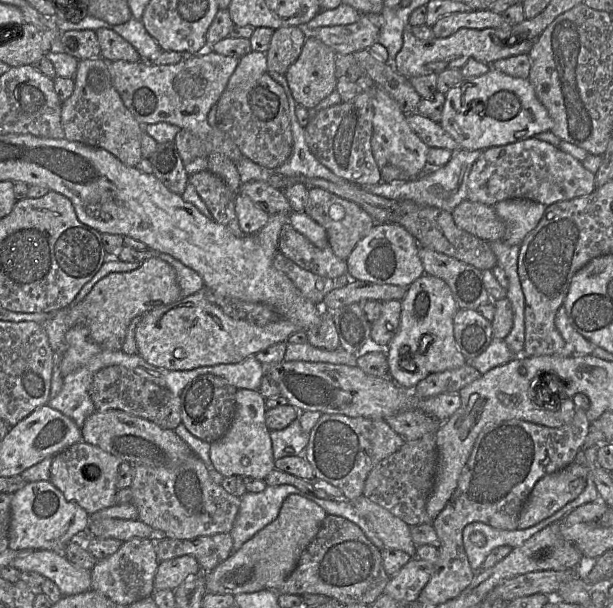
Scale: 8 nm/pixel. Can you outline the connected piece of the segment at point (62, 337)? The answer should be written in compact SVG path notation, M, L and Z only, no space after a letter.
M150 258L133 271L111 273L102 278L81 302L48 312L53 315L42 326L57 358L62 357L67 349L67 332L78 324L88 328L91 339L101 349L119 351L122 350L128 326L135 317L181 298L174 268L160 258Z

